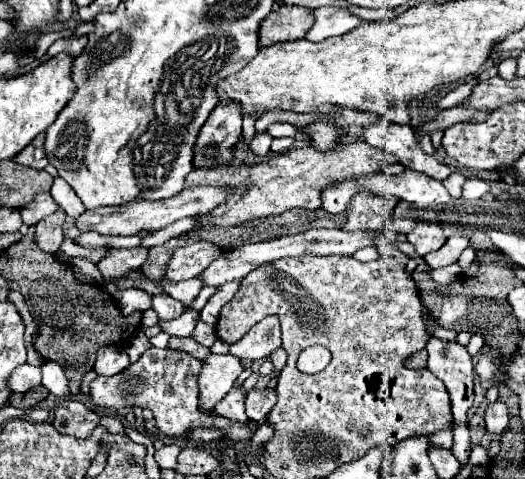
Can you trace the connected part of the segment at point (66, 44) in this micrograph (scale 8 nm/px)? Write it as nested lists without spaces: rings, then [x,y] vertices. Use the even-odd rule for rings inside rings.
[[[81,36],[81,38],[61,38],[55,44],[51,44],[47,56],[57,56],[59,52],[67,52],[71,56],[79,56],[85,46],[87,46],[87,36]]]

